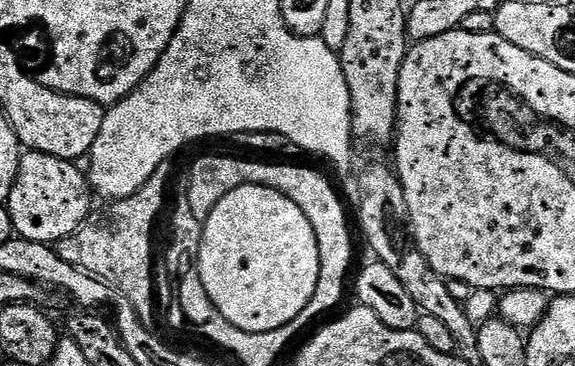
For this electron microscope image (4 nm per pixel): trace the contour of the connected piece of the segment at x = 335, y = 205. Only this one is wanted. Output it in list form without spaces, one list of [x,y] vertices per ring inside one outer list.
[[[260,161],[256,166],[256,179],[253,184],[259,187],[272,187],[290,201],[294,201],[294,205],[298,205],[298,209],[302,209],[302,213],[306,213],[306,221],[310,221],[310,229],[314,229],[318,241],[320,268],[318,269],[318,285],[314,289],[314,297],[306,305],[306,309],[302,309],[302,313],[298,313],[298,317],[294,317],[294,321],[290,321],[292,327],[285,325],[288,331],[278,329],[276,335],[272,335],[272,347],[276,347],[276,343],[280,343],[280,339],[287,339],[292,343],[288,335],[292,335],[292,331],[296,331],[296,327],[307,332],[311,328],[311,323],[319,315],[334,310],[343,301],[344,286],[347,283],[349,286],[350,272],[353,270],[352,231],[348,228],[348,215],[344,212],[344,203],[340,200],[335,185],[322,172],[315,171],[312,167],[299,167],[296,163]]]

